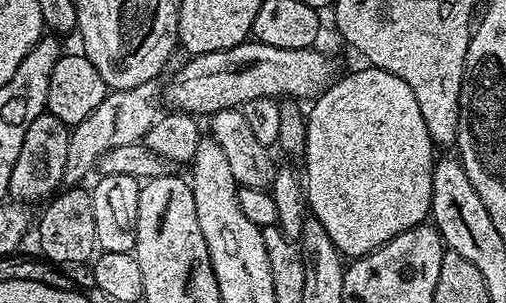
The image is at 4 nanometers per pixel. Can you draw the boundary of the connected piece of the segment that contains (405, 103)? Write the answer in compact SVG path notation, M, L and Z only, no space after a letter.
M367 65L366 70L354 70L351 74L346 74L331 82L330 86L323 94L313 99L311 110L308 110L306 120L306 174L304 170L304 193L309 213L320 224L324 224L324 232L332 240L332 244L338 253L347 259L363 258L365 254L370 254L376 248L388 244L400 232L404 232L413 226L423 225L430 218L430 201L432 200L432 172L436 161L436 147L428 136L428 128L424 128L424 116L420 116L420 107L416 105L416 96L412 96L412 88L400 80L400 76L392 76L392 72L378 70L374 66Z

